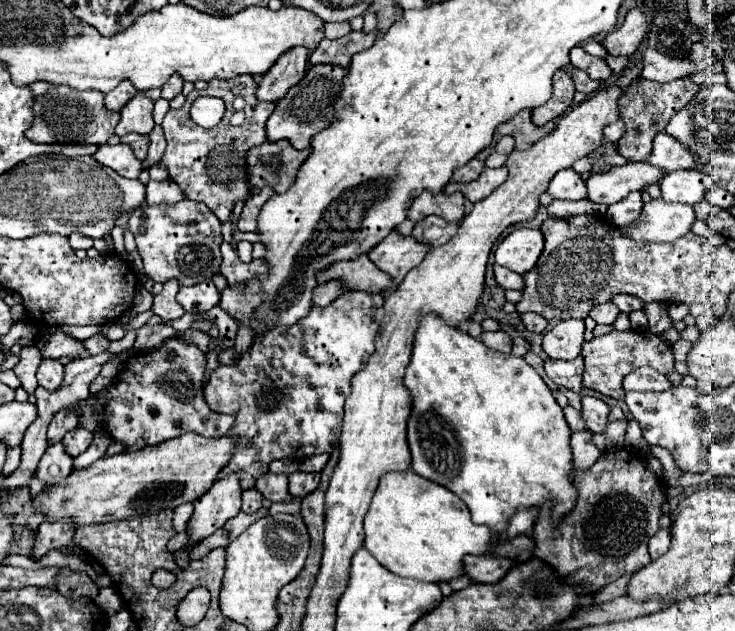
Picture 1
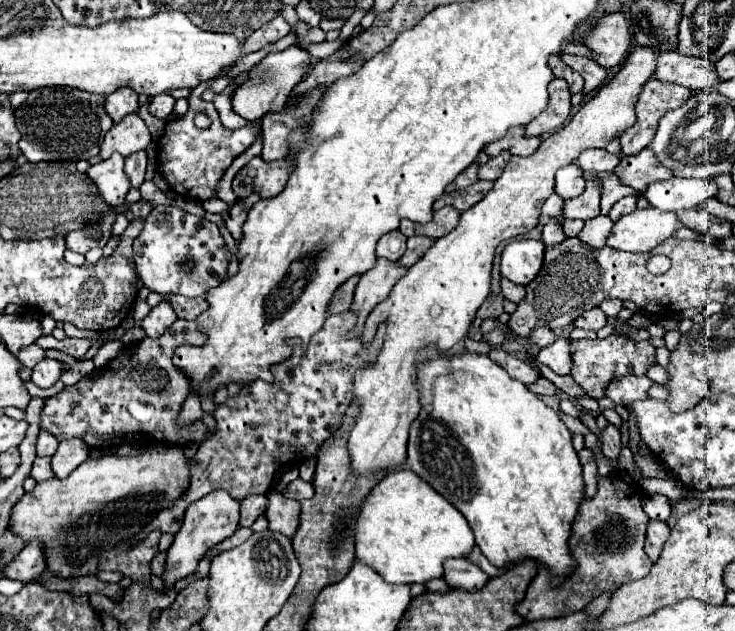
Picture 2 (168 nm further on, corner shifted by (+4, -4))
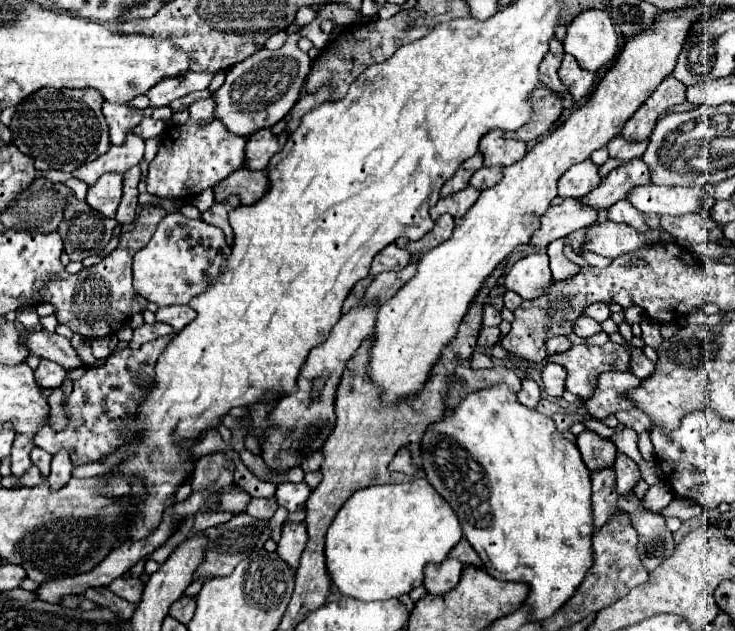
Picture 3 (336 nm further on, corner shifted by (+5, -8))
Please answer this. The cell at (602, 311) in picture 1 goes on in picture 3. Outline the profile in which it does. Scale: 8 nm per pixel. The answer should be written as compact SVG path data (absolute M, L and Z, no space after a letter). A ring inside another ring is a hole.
M579 316L579 318L575 320L575 324L573 324L573 332L575 332L579 338L589 338L589 336L601 332L601 326L599 326L595 320L591 320L589 316Z

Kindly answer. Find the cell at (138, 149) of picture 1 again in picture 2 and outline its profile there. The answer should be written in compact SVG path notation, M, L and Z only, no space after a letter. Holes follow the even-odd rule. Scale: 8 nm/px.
M134 152L132 156L126 156L126 174L130 178L130 184L134 188L140 188L140 184L144 182L144 174L146 174L146 152Z

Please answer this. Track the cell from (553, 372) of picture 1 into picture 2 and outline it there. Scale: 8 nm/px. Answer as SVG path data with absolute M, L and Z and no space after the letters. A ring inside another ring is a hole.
M540 378L538 382L534 382L532 386L530 386L530 390L534 392L534 394L546 394L546 396L552 396L552 394L556 394L556 386L550 382L550 380L546 380L546 378Z

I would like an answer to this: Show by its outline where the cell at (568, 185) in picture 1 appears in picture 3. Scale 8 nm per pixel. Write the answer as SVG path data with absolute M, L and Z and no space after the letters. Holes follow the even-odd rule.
M583 160L573 164L561 178L559 178L559 196L561 198L581 198L589 194L601 182L599 166L591 160Z

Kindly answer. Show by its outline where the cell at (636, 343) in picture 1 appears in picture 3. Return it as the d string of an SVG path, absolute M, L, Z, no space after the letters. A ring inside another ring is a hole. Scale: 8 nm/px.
M607 342L605 346L577 344L569 352L553 354L547 360L553 364L559 362L567 370L565 388L581 400L587 400L595 390L597 376L605 370L627 370L629 358L627 346Z

